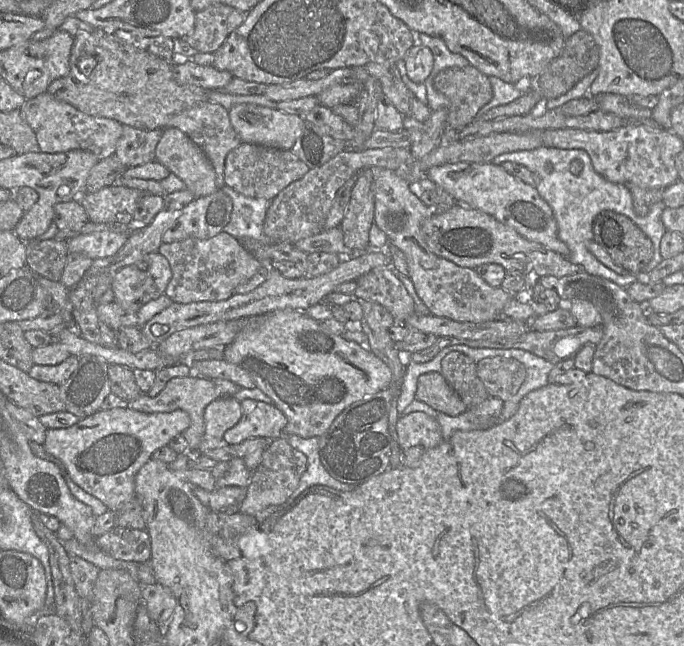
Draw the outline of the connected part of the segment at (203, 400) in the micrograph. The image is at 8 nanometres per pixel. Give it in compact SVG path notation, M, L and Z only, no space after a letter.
M192 373L187 377L176 377L168 381L164 389L155 397L141 394L135 400L129 402L129 407L143 413L165 413L180 409L188 413L190 417L189 427L182 433L188 442L188 449L184 454L169 464L171 470L186 470L190 468L190 461L197 455L197 450L205 432L204 411L209 403L221 398L212 380Z

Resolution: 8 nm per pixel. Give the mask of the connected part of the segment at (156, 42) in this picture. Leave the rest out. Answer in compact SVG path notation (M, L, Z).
M117 29L113 34L128 44L146 51L169 63L176 63L178 57L174 53L174 40L166 36L146 37L123 29Z

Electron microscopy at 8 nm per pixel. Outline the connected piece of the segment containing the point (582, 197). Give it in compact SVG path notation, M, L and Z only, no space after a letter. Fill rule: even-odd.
M541 146L532 150L503 153L493 158L491 162L500 165L506 161L523 165L536 175L535 188L554 212L558 226L558 237L570 250L568 259L571 263L580 265L584 272L610 280L623 288L626 288L641 277L641 275L633 274L618 275L597 260L588 250L587 245L589 241L594 240L593 221L604 210L611 210L627 216L651 240L654 249L653 257L642 273L648 274L647 272L651 272L662 262L660 244L663 235L667 231L661 220L662 212L666 208L664 202L655 203L645 216L637 215L633 206L632 195L628 188L623 184L613 183L597 173L589 154L585 150ZM575 159L583 163L583 169L579 175L573 175L569 171L569 165Z

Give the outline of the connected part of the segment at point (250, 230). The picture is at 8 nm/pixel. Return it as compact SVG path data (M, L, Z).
M225 183L221 189L233 203L230 220L223 231L236 238L243 246L244 239L250 238L270 242L263 233L263 223L272 200L244 196Z

